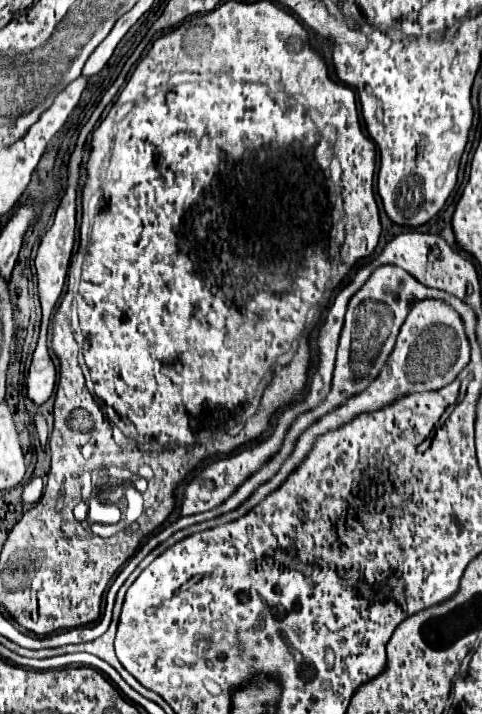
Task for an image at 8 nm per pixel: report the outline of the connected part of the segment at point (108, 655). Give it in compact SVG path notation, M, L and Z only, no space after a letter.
M112 624L112 626L108 628L108 632L102 634L98 640L92 640L92 642L86 642L86 644L62 646L62 650L66 650L66 654L68 654L68 652L90 652L90 654L106 660L106 662L108 662L110 666L114 666L120 674L124 674L126 670L124 670L122 664L118 662L118 658L116 658L116 654L114 654L114 646L112 646L112 642L114 642L114 632L116 632L116 624Z

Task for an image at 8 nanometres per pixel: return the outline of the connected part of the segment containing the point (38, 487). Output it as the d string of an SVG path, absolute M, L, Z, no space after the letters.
M32 477L32 479L23 486L22 502L36 503L40 500L44 484L41 477Z

